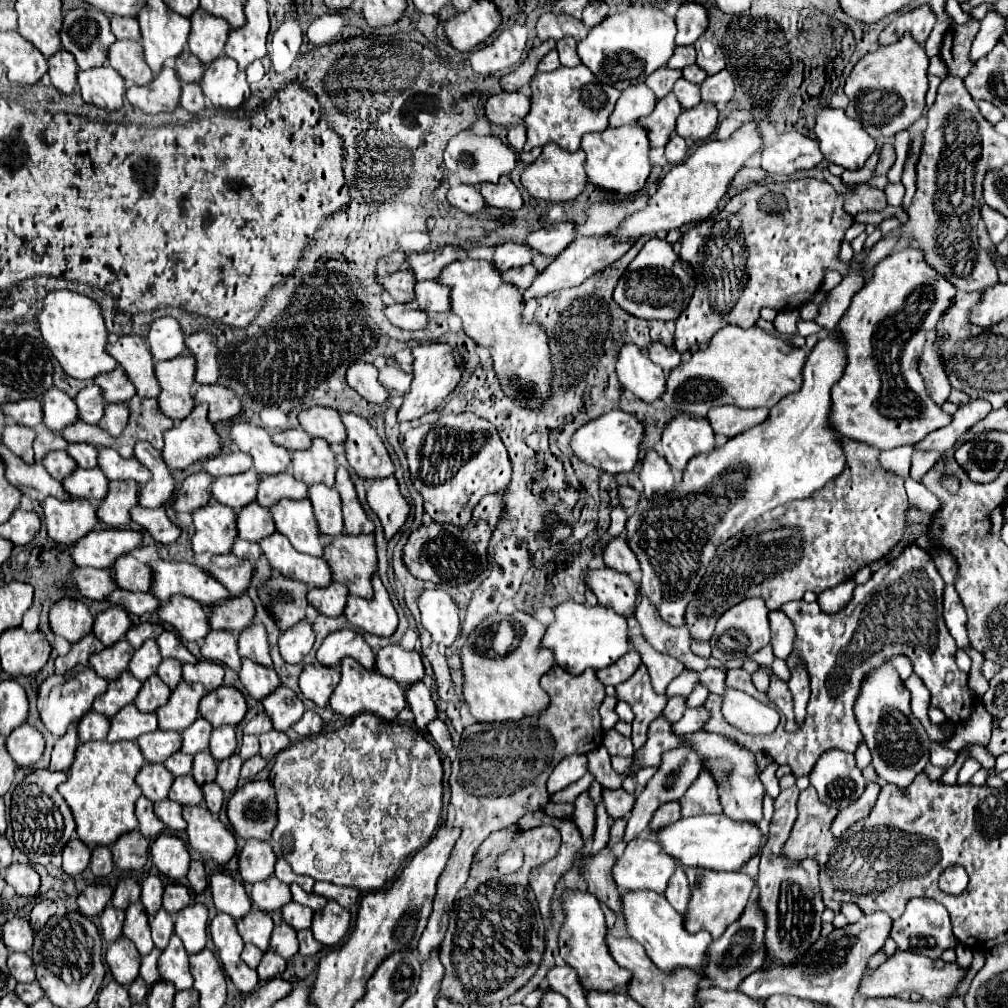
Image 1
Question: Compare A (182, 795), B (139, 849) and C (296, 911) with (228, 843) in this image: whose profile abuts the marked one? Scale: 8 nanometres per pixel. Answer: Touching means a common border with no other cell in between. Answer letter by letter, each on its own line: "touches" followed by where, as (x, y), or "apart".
A: touches (192, 804)
B: apart
C: apart

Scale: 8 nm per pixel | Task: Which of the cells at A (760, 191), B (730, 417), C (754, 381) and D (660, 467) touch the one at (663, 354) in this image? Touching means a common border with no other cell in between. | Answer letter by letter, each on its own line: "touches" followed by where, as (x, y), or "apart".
A: touches (676, 349)
B: apart
C: touches (674, 368)
D: apart

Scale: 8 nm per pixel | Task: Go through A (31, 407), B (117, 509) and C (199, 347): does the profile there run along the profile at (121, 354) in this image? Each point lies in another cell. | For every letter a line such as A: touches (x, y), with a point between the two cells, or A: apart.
A: apart
B: apart
C: apart

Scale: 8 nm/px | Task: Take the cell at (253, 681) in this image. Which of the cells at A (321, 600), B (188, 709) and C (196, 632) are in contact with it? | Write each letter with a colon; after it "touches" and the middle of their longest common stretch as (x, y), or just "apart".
A: apart
B: apart
C: apart

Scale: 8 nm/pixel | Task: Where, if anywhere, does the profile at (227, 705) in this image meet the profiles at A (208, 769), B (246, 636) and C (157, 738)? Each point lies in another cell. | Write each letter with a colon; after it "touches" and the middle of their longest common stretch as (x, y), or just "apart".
A: apart
B: apart
C: apart

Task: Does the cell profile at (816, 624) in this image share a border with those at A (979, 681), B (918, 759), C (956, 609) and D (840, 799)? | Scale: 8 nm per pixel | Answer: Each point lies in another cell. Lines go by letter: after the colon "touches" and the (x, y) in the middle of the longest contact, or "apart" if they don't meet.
A: touches (968, 687)
B: touches (857, 697)
C: touches (945, 621)
D: touches (825, 751)

